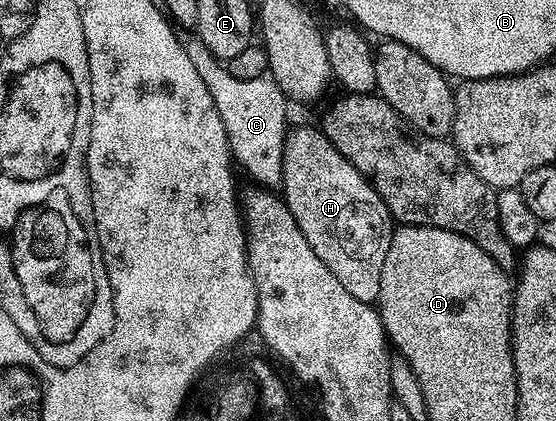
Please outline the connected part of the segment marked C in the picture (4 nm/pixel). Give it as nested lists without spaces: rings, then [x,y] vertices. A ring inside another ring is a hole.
[[[198,35],[182,38],[182,47],[189,63],[201,75],[217,111],[223,116],[223,126],[227,128],[227,139],[234,150],[233,157],[256,177],[263,187],[279,187],[283,183],[283,139],[287,121],[288,98],[283,96],[275,78],[266,75],[242,82],[227,73],[226,68],[211,54],[209,47]],[[235,149],[239,149],[235,153]],[[239,160],[239,161],[238,161]]]

